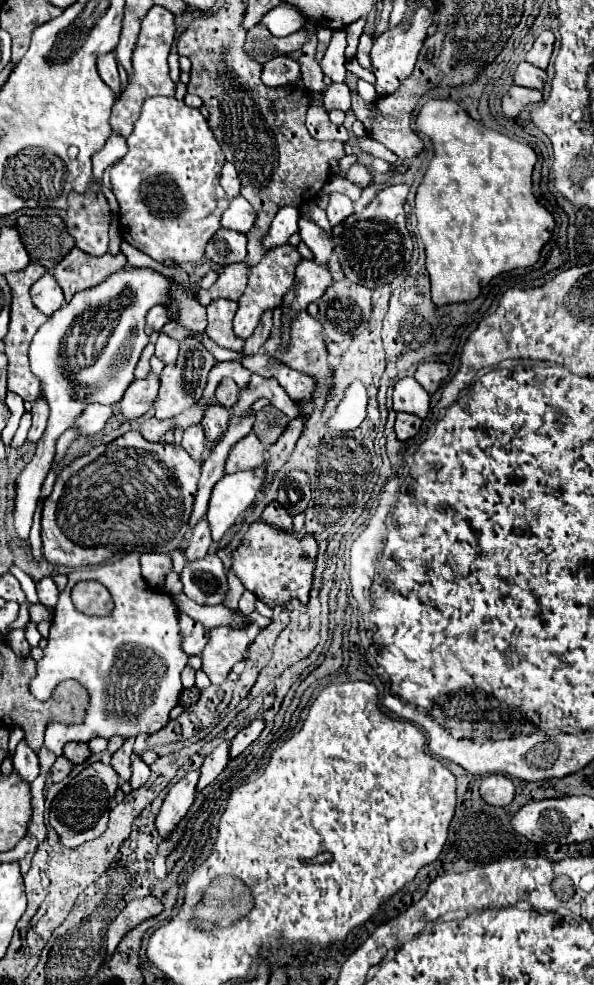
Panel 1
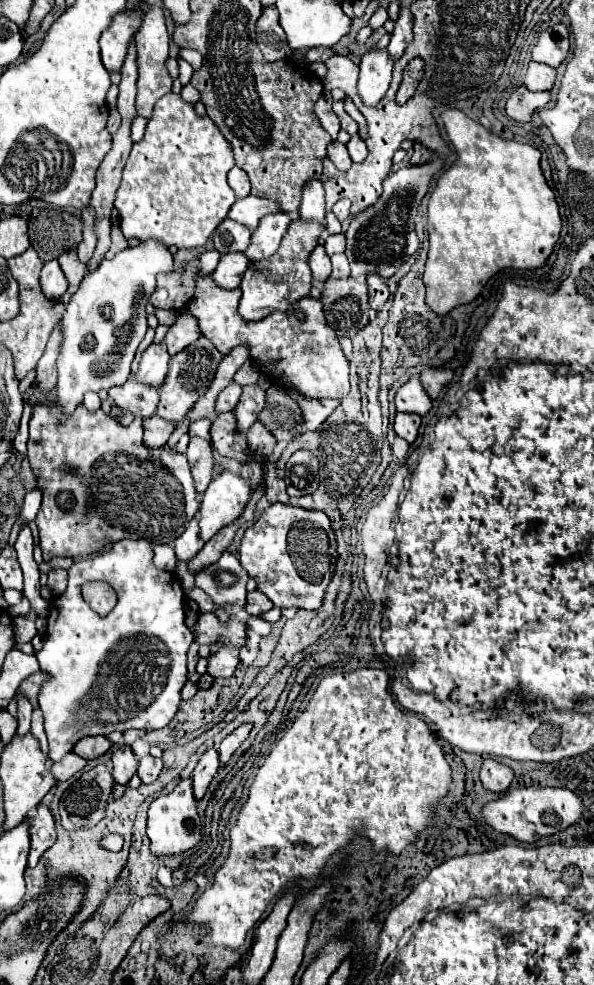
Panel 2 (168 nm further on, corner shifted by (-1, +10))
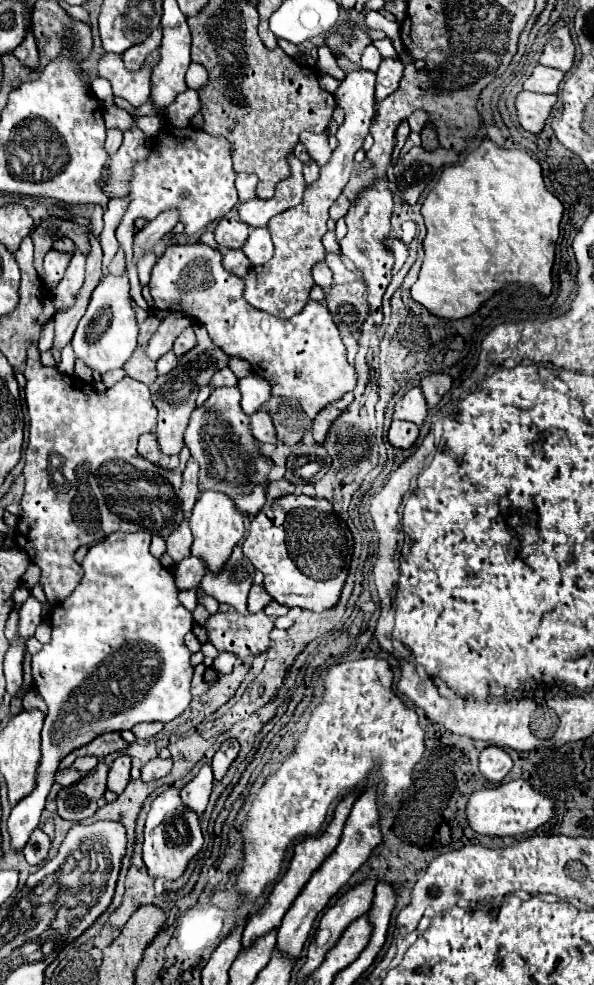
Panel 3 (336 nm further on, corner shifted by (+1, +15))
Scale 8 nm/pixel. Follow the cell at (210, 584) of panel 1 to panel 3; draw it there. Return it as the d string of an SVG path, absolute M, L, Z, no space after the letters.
M236 546L228 558L228 562L222 566L220 572L206 572L206 576L200 582L200 588L216 598L220 604L230 604L234 606L240 614L246 614L246 598L248 590L252 586L254 578L254 566L246 558L244 564L244 554L240 546Z

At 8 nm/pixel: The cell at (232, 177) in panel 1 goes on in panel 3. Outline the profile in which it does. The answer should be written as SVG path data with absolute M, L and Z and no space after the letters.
M236 174L236 190L238 190L238 196L240 196L240 202L244 200L250 200L254 198L254 188L258 184L258 178L252 176L252 174Z

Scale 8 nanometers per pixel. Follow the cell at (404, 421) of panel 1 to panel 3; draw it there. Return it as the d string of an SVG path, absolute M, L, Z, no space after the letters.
M392 420L392 426L388 430L388 440L396 448L410 448L418 438L418 426L408 420Z

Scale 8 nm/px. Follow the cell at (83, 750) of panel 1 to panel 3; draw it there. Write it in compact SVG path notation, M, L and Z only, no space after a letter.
M108 732L108 734L102 734L98 738L94 738L90 744L70 752L62 762L60 762L60 768L66 768L72 764L74 758L78 756L98 756L98 758L104 758L106 754L110 752L116 752L116 750L124 750L128 744L122 740L122 736L118 732Z

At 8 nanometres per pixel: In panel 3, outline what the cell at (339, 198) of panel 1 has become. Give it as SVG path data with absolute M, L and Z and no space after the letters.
M342 194L342 196L338 196L338 200L332 204L332 208L330 208L330 218L332 220L340 220L346 212L348 212L348 208L350 208L350 200Z

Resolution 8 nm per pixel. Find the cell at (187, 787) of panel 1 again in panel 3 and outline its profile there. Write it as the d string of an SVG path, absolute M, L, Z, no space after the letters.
M168 788L164 790L156 800L150 804L150 812L146 818L146 828L144 828L144 864L148 868L148 874L154 878L164 876L166 880L178 878L186 864L198 854L202 848L204 838L200 832L200 822L198 814L192 812L192 808L186 808L186 804L180 798L180 788Z

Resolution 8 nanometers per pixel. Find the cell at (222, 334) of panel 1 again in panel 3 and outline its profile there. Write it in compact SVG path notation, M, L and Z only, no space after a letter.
M202 242L170 246L152 268L150 292L156 308L190 314L206 326L224 354L250 362L254 374L270 382L274 396L298 400L310 418L356 386L356 372L346 360L346 348L326 304L308 300L304 310L288 320L248 306L242 296L244 282L222 268L220 250Z

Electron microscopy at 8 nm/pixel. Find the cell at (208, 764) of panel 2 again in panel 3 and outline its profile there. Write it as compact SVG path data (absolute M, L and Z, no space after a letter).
M204 764L198 770L198 774L182 788L184 804L188 808L192 808L198 816L202 816L202 812L208 804L208 798L210 798L210 792L212 792L212 782L214 782L212 768L210 768L210 764Z

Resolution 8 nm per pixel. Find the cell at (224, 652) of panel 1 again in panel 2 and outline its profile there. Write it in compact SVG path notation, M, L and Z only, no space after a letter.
M220 647L220 651L208 659L208 673L212 677L232 677L238 663L240 659L236 647Z

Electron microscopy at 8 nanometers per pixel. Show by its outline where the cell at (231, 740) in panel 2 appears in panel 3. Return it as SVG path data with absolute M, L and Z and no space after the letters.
M230 738L226 742L222 742L222 746L218 748L218 752L212 758L212 770L214 770L214 780L222 780L222 776L226 774L228 766L234 762L238 754L238 740Z

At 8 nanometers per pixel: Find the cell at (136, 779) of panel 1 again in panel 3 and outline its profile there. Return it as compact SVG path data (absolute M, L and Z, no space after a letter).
M152 758L150 762L146 762L144 766L142 766L142 780L156 780L156 778L162 778L162 776L166 776L168 772L170 772L170 768L172 768L172 760L168 758L168 760L164 760L164 758Z

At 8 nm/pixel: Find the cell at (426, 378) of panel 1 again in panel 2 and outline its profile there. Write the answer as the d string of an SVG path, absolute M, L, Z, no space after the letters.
M438 367L438 369L424 369L420 373L420 381L424 391L428 393L430 399L436 399L440 395L440 391L452 381L454 373L448 367Z

